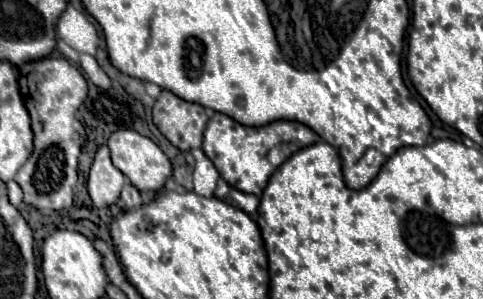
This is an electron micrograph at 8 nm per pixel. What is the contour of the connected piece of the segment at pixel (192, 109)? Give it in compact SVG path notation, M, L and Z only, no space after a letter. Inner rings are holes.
M162 91L154 109L152 119L160 133L180 151L202 147L204 129L208 123L202 105L182 101L170 91Z

